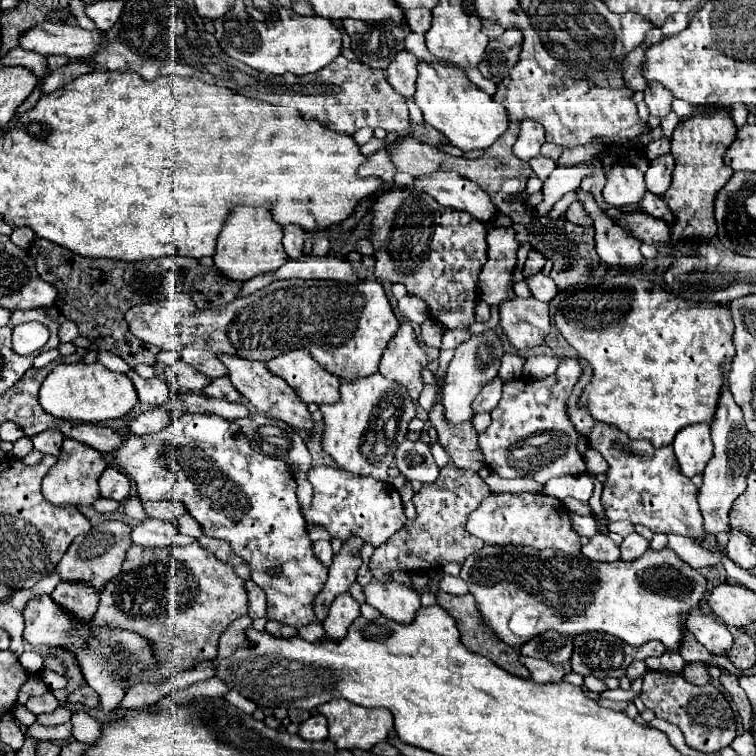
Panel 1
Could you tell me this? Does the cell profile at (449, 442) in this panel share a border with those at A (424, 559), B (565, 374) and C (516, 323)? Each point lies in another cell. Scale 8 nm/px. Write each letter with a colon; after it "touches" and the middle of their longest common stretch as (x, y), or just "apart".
A: touches (463, 469)
B: touches (480, 450)
C: apart

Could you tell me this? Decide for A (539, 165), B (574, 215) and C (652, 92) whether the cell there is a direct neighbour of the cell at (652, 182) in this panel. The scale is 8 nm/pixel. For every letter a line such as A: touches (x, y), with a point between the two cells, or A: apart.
A: apart
B: apart
C: apart

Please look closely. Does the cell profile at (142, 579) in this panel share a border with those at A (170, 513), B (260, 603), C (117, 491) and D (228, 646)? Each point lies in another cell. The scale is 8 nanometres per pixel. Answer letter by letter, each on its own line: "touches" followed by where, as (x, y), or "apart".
A: apart
B: touches (247, 597)
C: apart
D: touches (224, 632)

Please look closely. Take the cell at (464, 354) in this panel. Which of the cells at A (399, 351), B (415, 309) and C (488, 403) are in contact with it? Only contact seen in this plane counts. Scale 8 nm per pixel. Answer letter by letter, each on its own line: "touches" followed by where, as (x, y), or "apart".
A: apart
B: apart
C: touches (478, 393)

